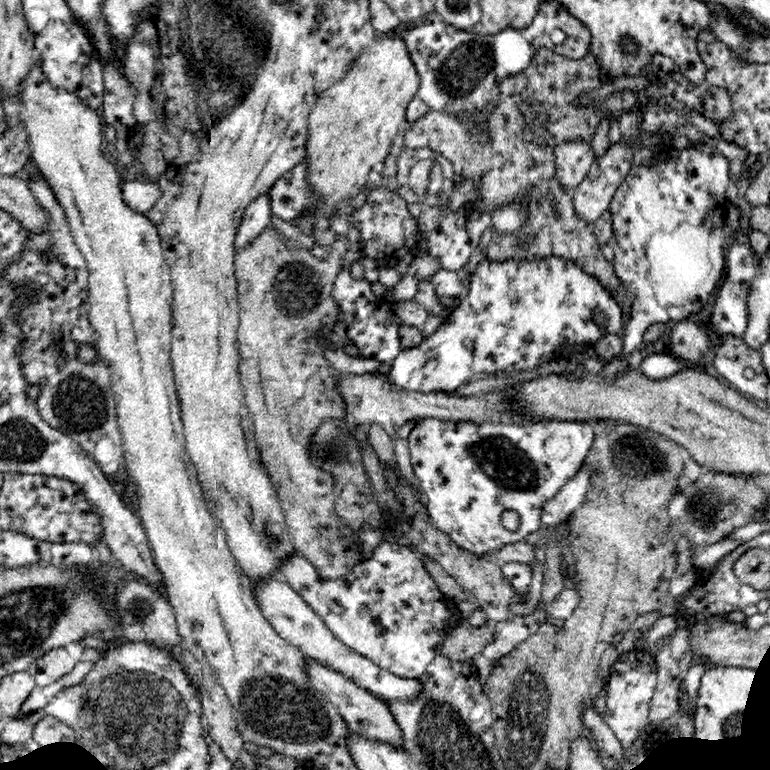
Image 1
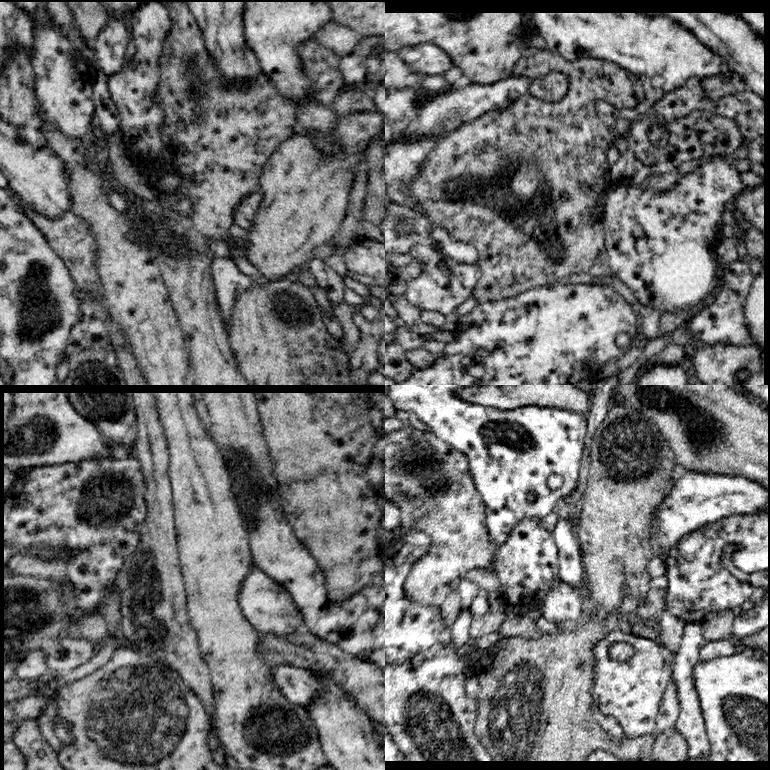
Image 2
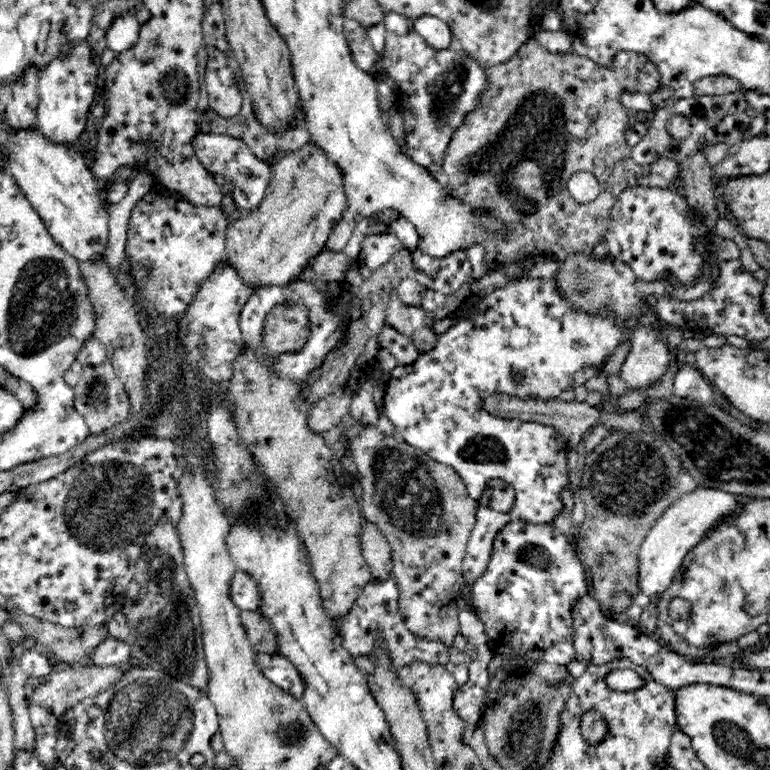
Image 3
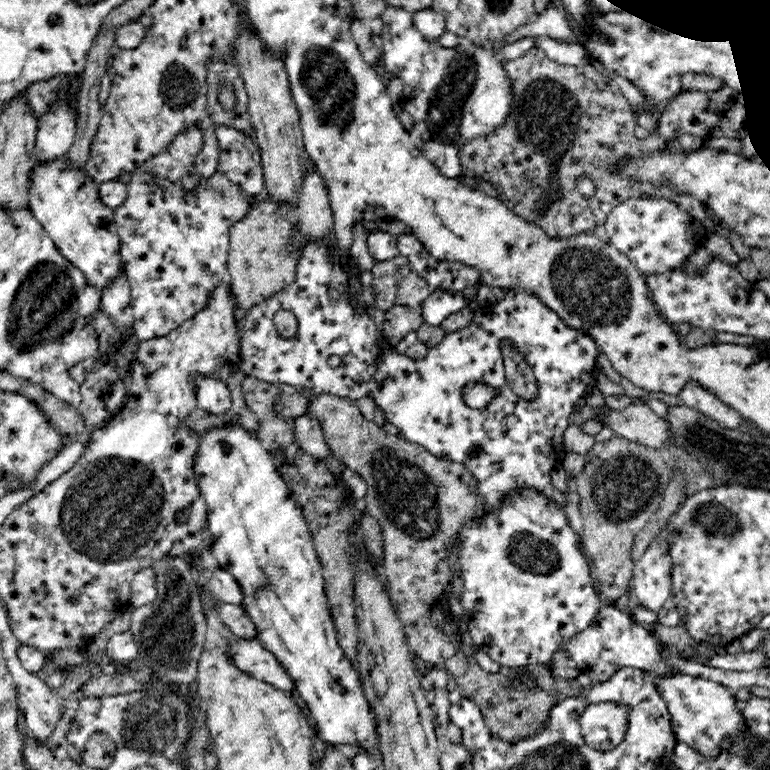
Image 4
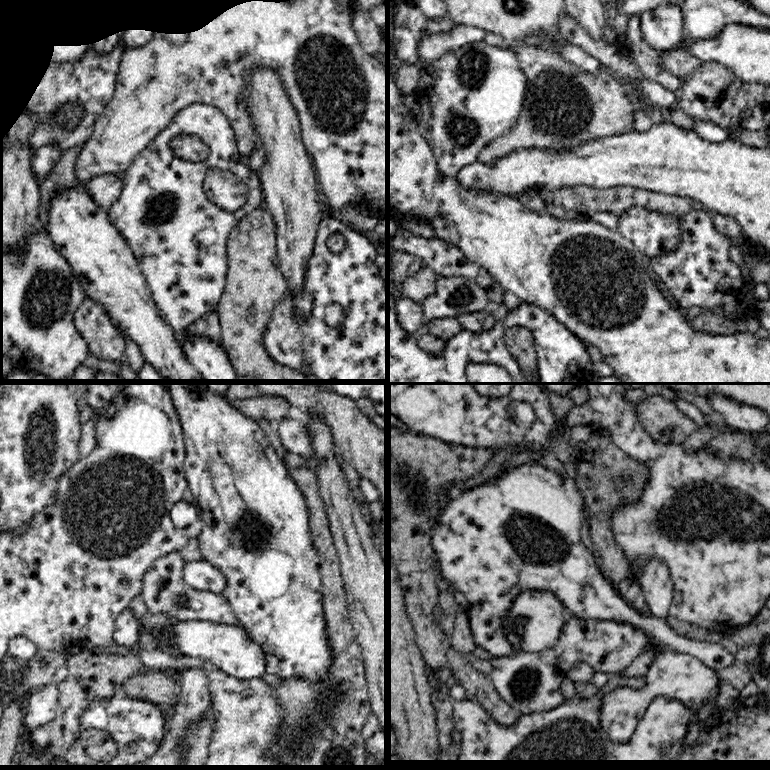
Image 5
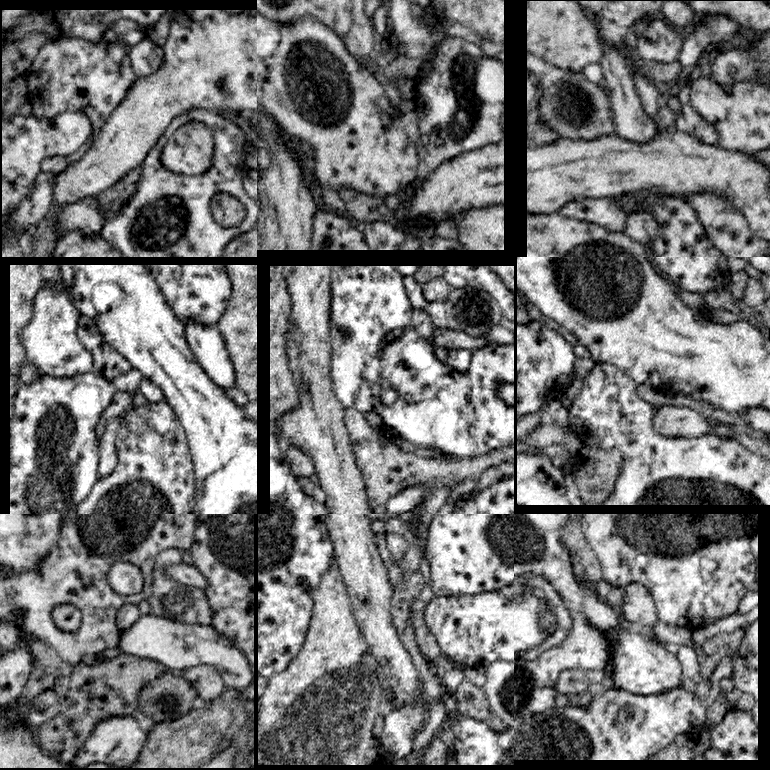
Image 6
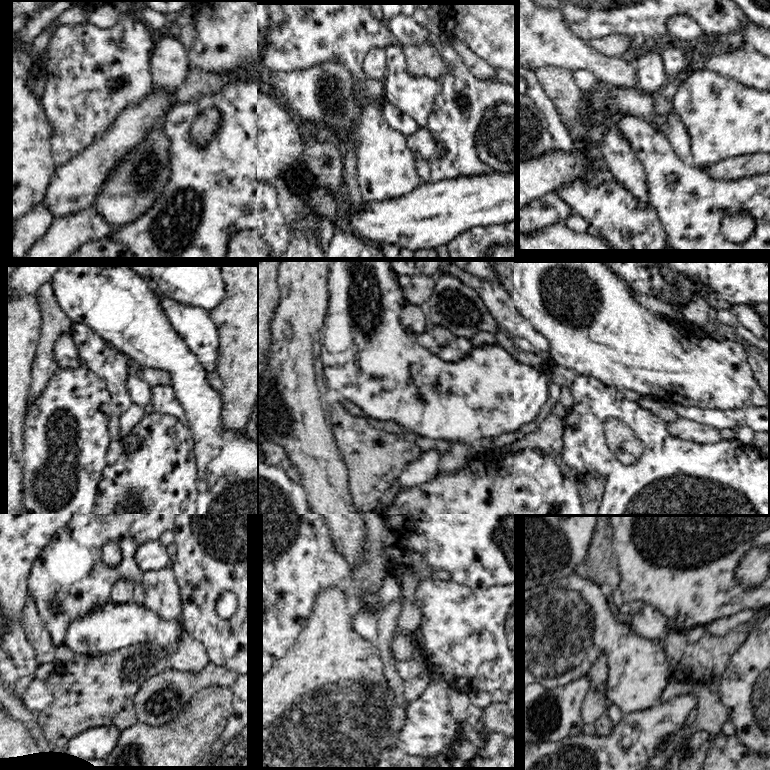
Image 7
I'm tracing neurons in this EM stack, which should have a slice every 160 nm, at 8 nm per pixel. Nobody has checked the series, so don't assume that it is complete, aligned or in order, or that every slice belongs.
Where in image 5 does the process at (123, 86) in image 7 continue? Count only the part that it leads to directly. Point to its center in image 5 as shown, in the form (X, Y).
(92, 81)

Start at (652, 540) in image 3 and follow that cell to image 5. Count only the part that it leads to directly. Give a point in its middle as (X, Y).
(657, 583)

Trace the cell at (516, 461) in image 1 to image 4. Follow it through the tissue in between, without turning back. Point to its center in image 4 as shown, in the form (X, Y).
(338, 351)

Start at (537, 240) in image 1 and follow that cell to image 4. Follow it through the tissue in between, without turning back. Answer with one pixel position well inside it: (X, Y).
(567, 122)

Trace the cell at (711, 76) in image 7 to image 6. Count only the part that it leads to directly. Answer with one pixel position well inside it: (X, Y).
(750, 118)

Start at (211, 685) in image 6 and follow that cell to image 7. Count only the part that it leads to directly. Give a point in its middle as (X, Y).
(191, 656)

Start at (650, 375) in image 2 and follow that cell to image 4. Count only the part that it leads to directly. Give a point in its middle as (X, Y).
(696, 396)

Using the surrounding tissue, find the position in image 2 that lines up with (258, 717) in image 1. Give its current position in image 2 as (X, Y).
(252, 728)

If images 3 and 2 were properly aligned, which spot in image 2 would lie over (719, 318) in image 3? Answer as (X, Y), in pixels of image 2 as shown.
(715, 320)

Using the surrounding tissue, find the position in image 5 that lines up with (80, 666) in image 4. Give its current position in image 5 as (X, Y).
(79, 660)

